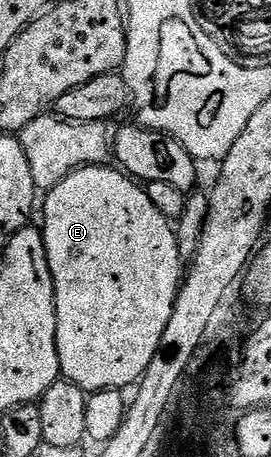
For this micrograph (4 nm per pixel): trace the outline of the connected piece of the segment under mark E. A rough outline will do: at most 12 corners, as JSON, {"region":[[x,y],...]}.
{"region":[[109,164],[45,198],[61,378],[136,387],[183,277]]}

